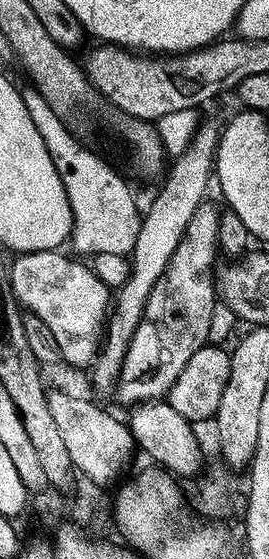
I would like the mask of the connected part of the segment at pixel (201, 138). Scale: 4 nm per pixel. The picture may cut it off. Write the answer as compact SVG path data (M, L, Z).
M205 122L198 128L192 137L191 145L187 151L181 153L174 160L175 163L170 164L169 170L166 172L163 188L155 195L155 200L151 203L151 208L146 208L145 214L142 216L139 232L137 233L137 241L135 248L131 250L129 256L129 274L125 285L118 288L113 295L113 310L110 312L109 320L105 325L105 334L103 342L99 348L99 354L95 356L91 371L91 383L103 395L110 396L114 392L121 373L121 365L125 361L125 353L129 349L129 345L133 341L133 333L137 333L137 325L143 316L145 309L145 301L149 301L149 293L153 289L153 285L157 281L157 277L161 277L161 273L165 273L165 265L169 265L169 257L173 257L173 253L177 249L177 245L181 241L181 237L185 233L185 229L189 225L189 217L193 217L193 213L197 213L197 209L208 198L207 182L212 182L213 168L215 166L215 151L219 147L220 128L214 127L213 124Z

